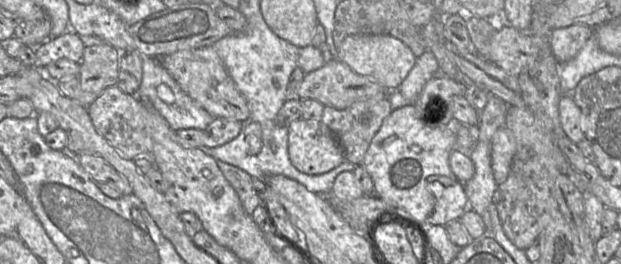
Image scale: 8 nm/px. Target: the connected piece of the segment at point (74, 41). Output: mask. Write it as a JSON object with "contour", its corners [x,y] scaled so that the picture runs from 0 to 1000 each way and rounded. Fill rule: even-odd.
{"contour":[[[110,114],[90,144],[77,144],[56,182],[55,258],[69,265],[95,223],[127,239],[134,216],[135,182],[130,140],[122,121]]]}

